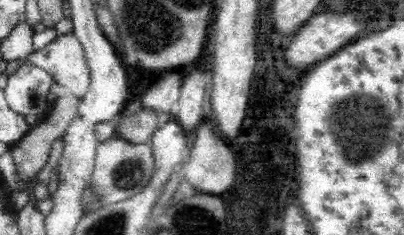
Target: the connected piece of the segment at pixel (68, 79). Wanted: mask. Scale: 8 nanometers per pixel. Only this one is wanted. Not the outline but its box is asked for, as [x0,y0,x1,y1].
[25,32,90,101]

